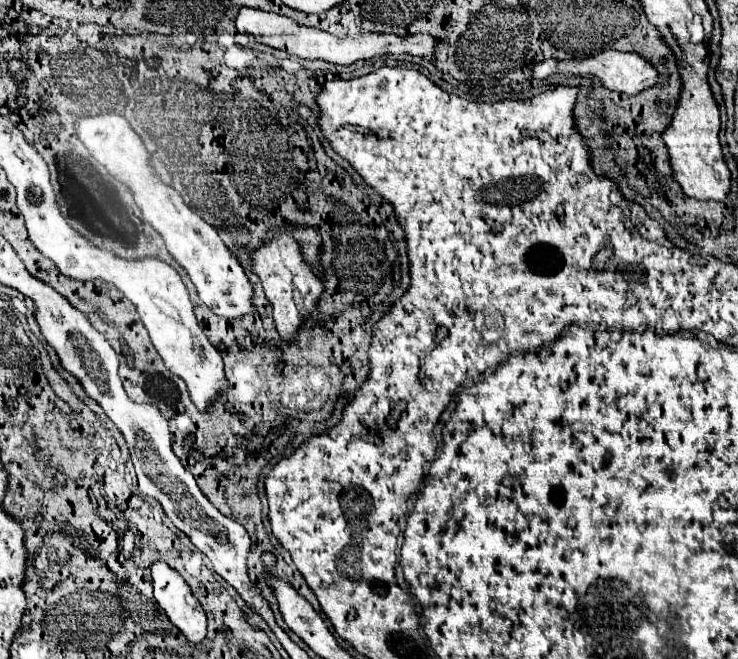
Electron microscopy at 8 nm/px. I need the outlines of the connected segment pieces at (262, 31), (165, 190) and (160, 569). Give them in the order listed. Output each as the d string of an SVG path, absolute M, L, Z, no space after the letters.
M247 6L239 10L235 26L241 34L251 34L257 42L261 42L265 46L285 50L299 58L325 60L325 62L339 64L339 66L349 66L357 60L373 58L379 54L413 54L413 56L433 56L435 54L435 38L431 34L411 34L405 38L395 36L395 34L359 34L355 38L351 38L351 36L337 38L325 30L303 26L283 14L267 12L261 8L247 8Z
M105 112L105 114L79 114L73 116L75 134L83 142L83 146L91 152L91 156L103 164L113 178L123 182L131 192L141 208L145 220L163 236L171 256L187 270L191 282L195 284L199 298L219 316L229 318L243 318L257 312L253 300L253 286L239 264L237 256L229 252L223 244L215 226L205 222L193 208L189 208L181 194L165 184L153 164L151 154L145 148L141 136L131 128L127 118L119 112Z
M153 562L149 570L157 604L191 642L201 642L207 632L207 614L193 596L189 584L165 562Z

